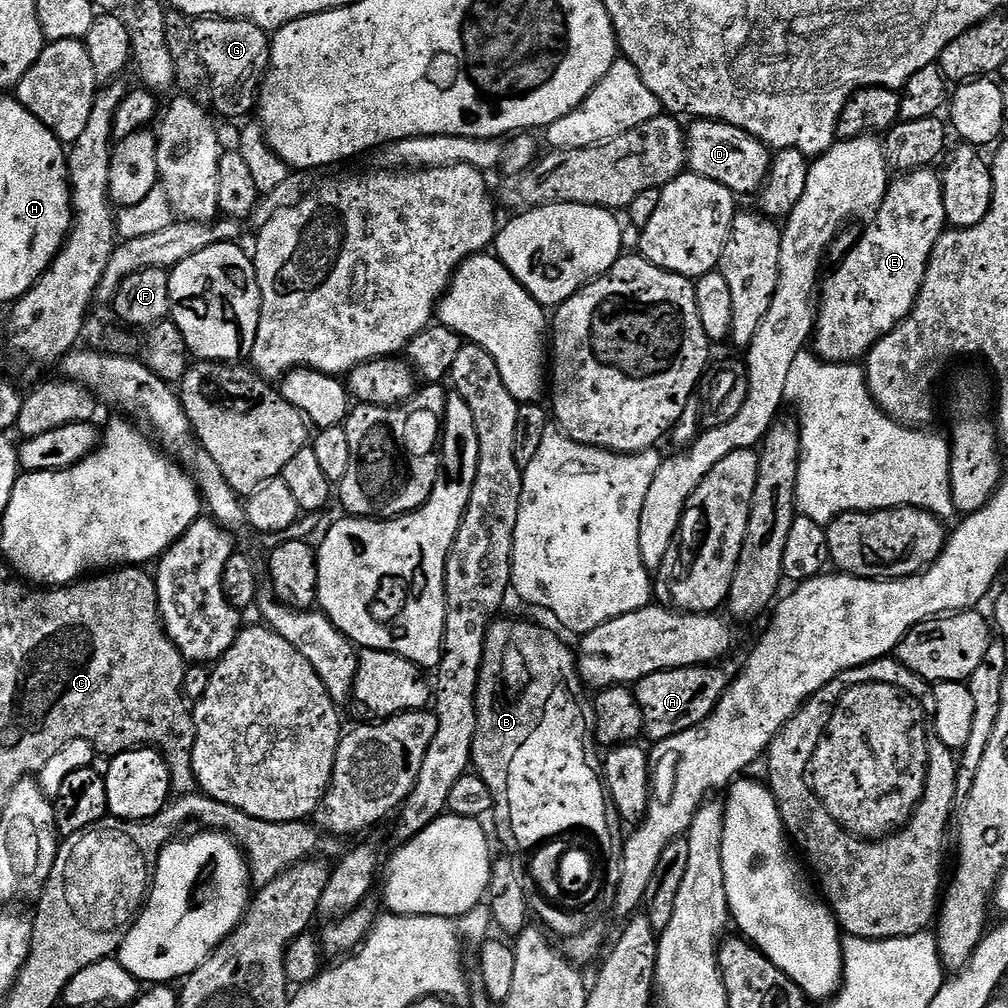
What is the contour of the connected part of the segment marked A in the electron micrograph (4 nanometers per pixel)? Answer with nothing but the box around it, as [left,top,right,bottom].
[634,664,730,742]

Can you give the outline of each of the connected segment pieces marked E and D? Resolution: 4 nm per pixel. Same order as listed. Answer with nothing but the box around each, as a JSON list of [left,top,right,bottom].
[[814,168,948,365],[686,119,773,194]]

